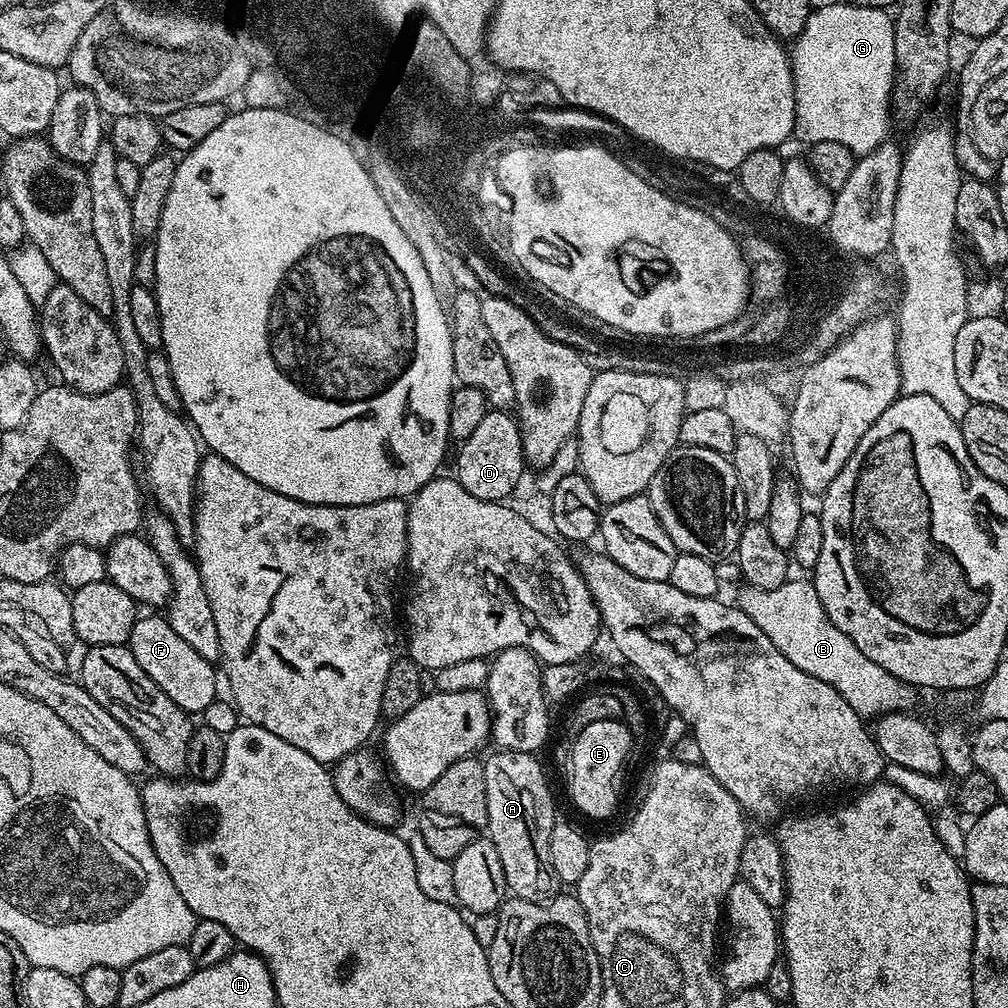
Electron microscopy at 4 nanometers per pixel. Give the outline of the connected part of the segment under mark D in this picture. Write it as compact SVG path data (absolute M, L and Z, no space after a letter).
M489 410L474 434L470 434L470 438L466 438L459 448L454 479L467 492L474 494L474 498L507 501L507 496L519 486L526 469L520 426L515 415L504 410Z

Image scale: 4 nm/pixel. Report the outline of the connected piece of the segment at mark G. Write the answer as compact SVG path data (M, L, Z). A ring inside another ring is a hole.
M855 2L848 4L824 4L813 7L811 14L806 18L806 26L796 37L790 48L792 61L792 77L794 78L794 102L796 103L796 130L795 139L801 140L805 146L811 146L818 142L842 142L851 150L853 156L859 158L867 152L873 152L879 144L889 139L888 123L894 120L892 107L892 85L896 83L896 55L894 54L894 34L896 25L893 17L885 9L871 8L870 6L858 6Z

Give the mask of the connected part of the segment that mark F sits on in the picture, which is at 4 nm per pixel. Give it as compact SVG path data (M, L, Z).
M141 615L134 622L134 630L130 630L127 648L134 654L134 658L138 658L138 666L142 666L142 670L146 670L146 674L150 674L153 682L168 695L170 702L177 704L186 713L203 714L206 706L210 706L210 702L214 702L218 698L218 692L216 692L216 676L218 680L218 672L217 669L216 672L212 669L215 668L213 661L202 658L202 654L198 654L198 650L193 650L178 635L178 630L174 630L174 626L168 624L167 619L163 615L148 615L152 616Z

